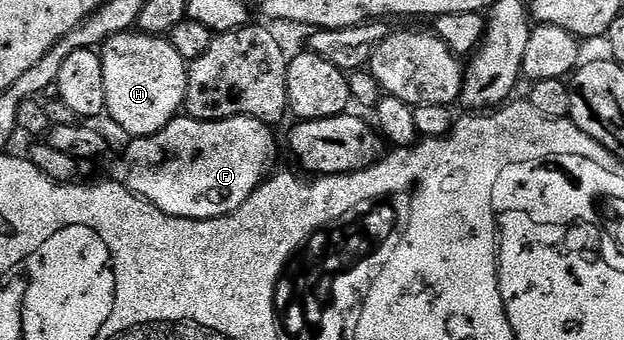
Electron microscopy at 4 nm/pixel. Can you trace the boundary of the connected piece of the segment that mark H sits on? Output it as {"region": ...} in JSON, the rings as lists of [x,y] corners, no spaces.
{"region":[[[126,31],[115,35],[111,40],[100,46],[101,62],[103,63],[103,84],[107,87],[107,103],[105,108],[108,116],[113,116],[113,121],[122,129],[123,132],[129,133],[130,138],[147,137],[155,135],[161,128],[167,127],[169,123],[182,112],[185,103],[185,92],[187,91],[187,83],[189,82],[189,70],[187,62],[181,58],[179,51],[175,51],[175,47],[164,36],[153,36],[151,34],[142,33],[140,31]]]}

